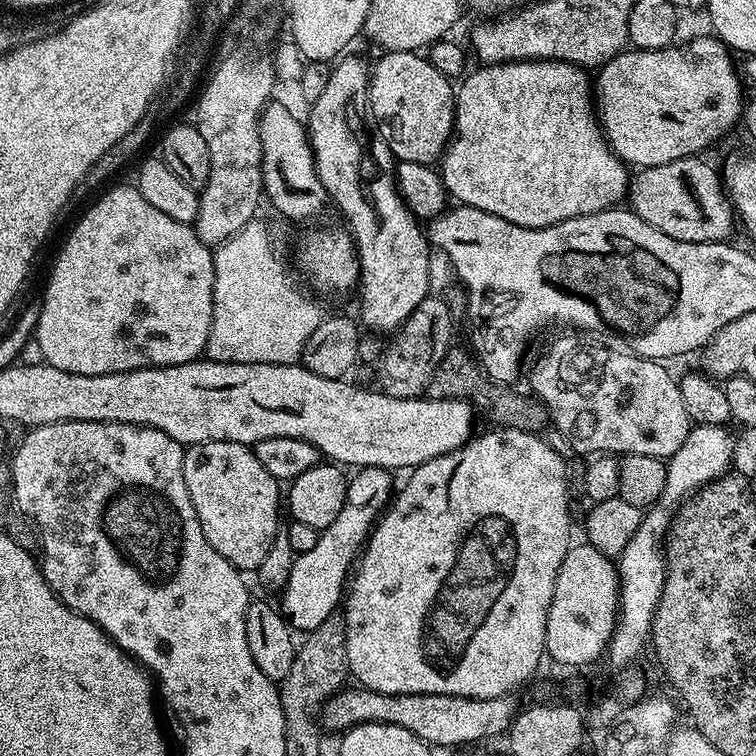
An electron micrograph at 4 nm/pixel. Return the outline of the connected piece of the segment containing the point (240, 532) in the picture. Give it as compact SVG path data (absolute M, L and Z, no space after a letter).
M202 442L184 449L184 477L186 490L190 490L190 502L194 502L194 510L198 514L198 522L202 522L202 534L206 534L206 542L222 554L235 568L256 570L266 554L269 553L275 534L282 527L282 484L276 480L258 462L253 449L247 444L238 442Z

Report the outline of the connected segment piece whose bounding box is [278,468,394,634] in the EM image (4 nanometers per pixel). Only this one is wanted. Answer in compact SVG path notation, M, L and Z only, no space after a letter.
M362 468L355 475L349 479L346 502L342 502L342 514L338 514L330 526L320 529L314 550L306 550L295 557L289 581L279 593L278 607L297 633L312 632L341 607L350 573L363 553L368 537L372 535L373 525L393 499L393 473L389 469Z

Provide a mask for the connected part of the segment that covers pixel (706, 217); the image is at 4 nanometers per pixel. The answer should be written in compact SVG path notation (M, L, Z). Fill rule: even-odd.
M685 158L682 160L675 160L674 162L666 162L662 166L654 166L653 168L642 168L639 169L631 177L630 187L628 189L627 199L632 200L630 203L631 211L635 212L637 216L641 216L646 222L650 222L650 226L654 226L662 234L670 234L670 238L678 238L682 242L698 242L699 244L719 244L721 242L727 241L728 236L732 232L732 220L734 224L734 209L732 207L731 200L728 199L727 191L722 183L721 177L708 164L703 164L703 159L700 158Z

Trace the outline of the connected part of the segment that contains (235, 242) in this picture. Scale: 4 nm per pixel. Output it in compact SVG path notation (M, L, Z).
M257 218L242 226L238 234L226 238L221 244L215 245L212 257L214 258L214 310L212 311L212 329L208 339L206 356L209 360L218 362L230 362L231 364L294 364L303 357L306 342L320 324L326 319L326 312L320 309L320 304L316 300L311 300L306 293L300 289L300 284L296 281L294 273L288 269L288 256L284 253L284 240L268 224L263 224L263 219Z

